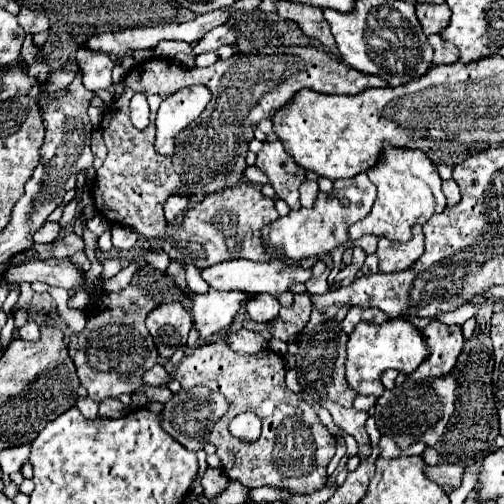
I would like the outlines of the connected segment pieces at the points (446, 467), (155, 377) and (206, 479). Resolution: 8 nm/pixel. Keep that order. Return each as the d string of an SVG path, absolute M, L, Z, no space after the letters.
M442 464L442 466L426 466L426 472L438 486L458 488L462 482L464 468L458 464Z
M156 364L156 366L154 366L152 370L148 370L142 378L144 378L144 384L146 384L146 386L164 386L164 384L168 384L170 374L164 370L164 366Z
M207 468L201 477L203 494L208 500L212 500L228 486L228 478L220 468Z

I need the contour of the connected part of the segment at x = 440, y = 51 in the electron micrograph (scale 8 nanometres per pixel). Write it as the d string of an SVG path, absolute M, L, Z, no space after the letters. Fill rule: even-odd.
M440 34L428 36L428 42L434 46L434 64L452 64L458 60L458 48L446 42Z

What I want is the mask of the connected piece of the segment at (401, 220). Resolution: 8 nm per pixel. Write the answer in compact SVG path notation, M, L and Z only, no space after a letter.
M386 146L380 160L382 162L378 162L378 166L368 170L368 178L378 190L376 202L370 214L362 218L362 222L350 226L350 240L374 234L374 236L386 236L396 242L406 242L412 238L412 226L426 224L434 214L440 214L446 208L442 180L438 176L436 166L420 150Z

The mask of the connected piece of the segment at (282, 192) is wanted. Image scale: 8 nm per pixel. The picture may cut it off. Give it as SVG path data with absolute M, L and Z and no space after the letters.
M264 140L262 150L256 154L256 168L260 168L272 182L272 188L276 194L290 206L290 210L300 208L298 200L298 186L306 180L304 168L300 168L290 154L284 152L282 142L268 142Z

